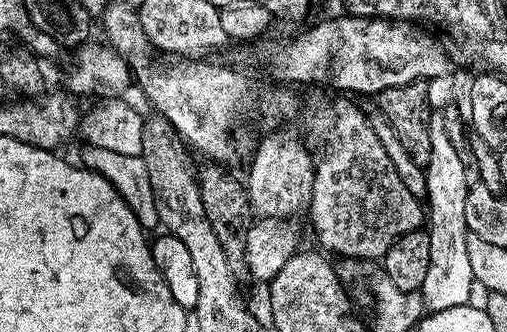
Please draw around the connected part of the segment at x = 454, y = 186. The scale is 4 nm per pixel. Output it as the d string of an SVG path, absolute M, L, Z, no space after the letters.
M440 115L430 118L428 139L432 139L432 155L424 167L427 181L424 201L428 206L430 258L428 275L424 275L420 296L423 310L435 313L448 311L448 307L471 304L470 292L476 289L471 262L468 260L468 230L464 219L464 202L468 200L472 177L464 171L464 162L456 155L452 139L448 139L448 131L444 131L444 119Z

